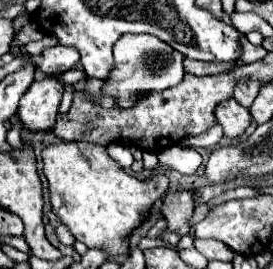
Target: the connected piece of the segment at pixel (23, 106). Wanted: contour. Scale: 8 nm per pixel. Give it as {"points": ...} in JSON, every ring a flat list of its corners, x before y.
{"points":[[37,76,19,104,19,118,29,130,47,130,55,124,63,82,55,76]]}

